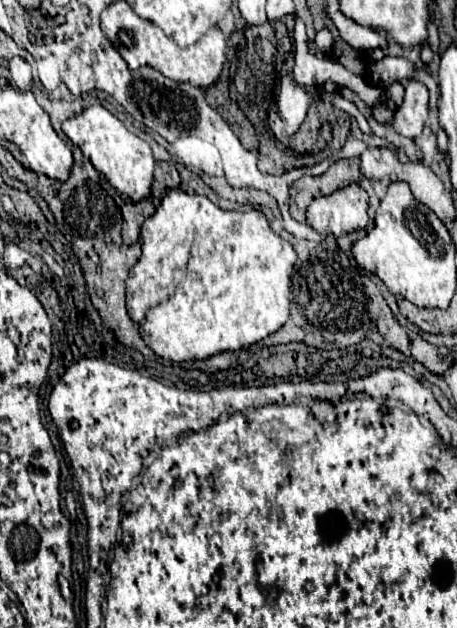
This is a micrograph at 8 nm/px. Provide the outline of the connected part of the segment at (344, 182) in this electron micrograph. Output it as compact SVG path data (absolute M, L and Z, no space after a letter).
M360 158L338 160L322 176L310 178L310 188L314 190L316 196L326 196L338 188L348 186L350 182L360 182L362 176L360 176L358 164L360 164Z

